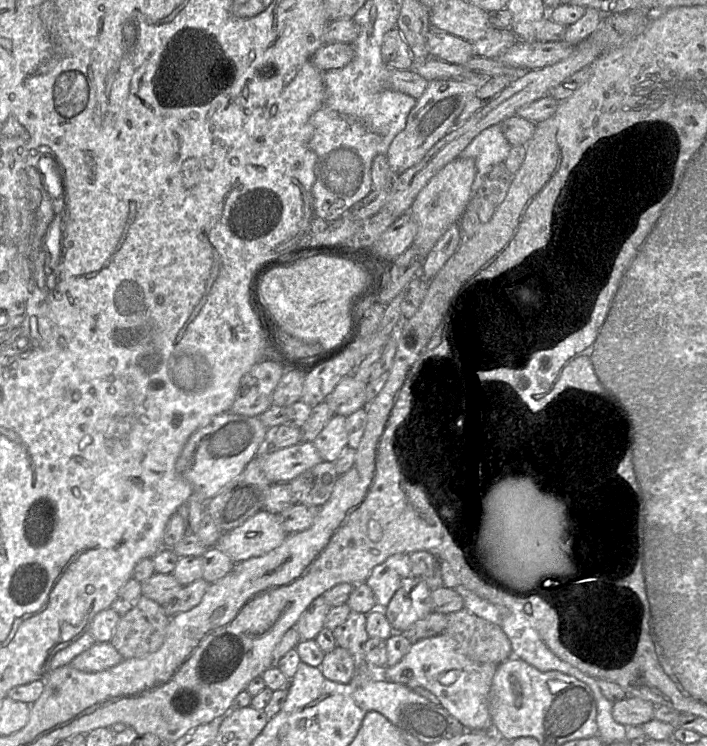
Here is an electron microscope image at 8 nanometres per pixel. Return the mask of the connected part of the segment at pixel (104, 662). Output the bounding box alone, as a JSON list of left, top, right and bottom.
[69,642,123,673]

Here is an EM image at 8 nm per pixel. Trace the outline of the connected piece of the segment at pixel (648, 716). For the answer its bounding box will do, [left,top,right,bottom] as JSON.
[613,697,656,727]

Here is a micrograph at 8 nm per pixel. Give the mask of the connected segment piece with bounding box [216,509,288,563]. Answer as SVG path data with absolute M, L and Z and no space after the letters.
M262 509L240 526L224 532L216 546L238 563L266 554L278 547L287 535L279 514Z

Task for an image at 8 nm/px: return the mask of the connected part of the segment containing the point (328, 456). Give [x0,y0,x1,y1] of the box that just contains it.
[313,415,347,462]

